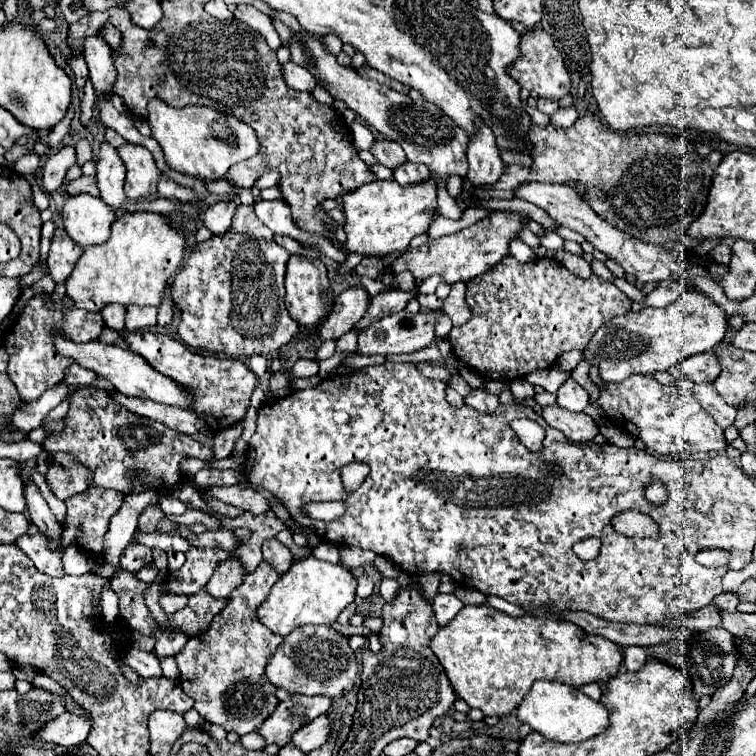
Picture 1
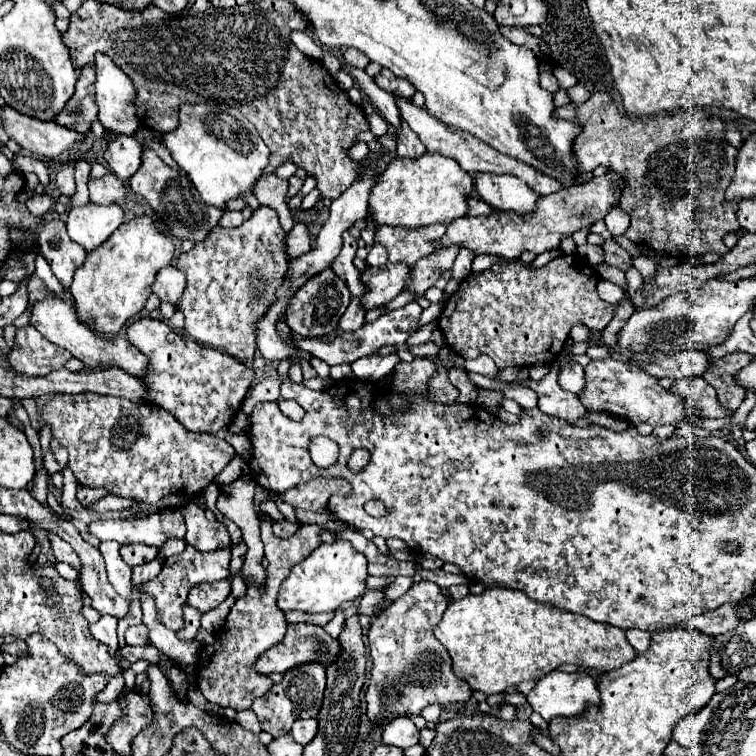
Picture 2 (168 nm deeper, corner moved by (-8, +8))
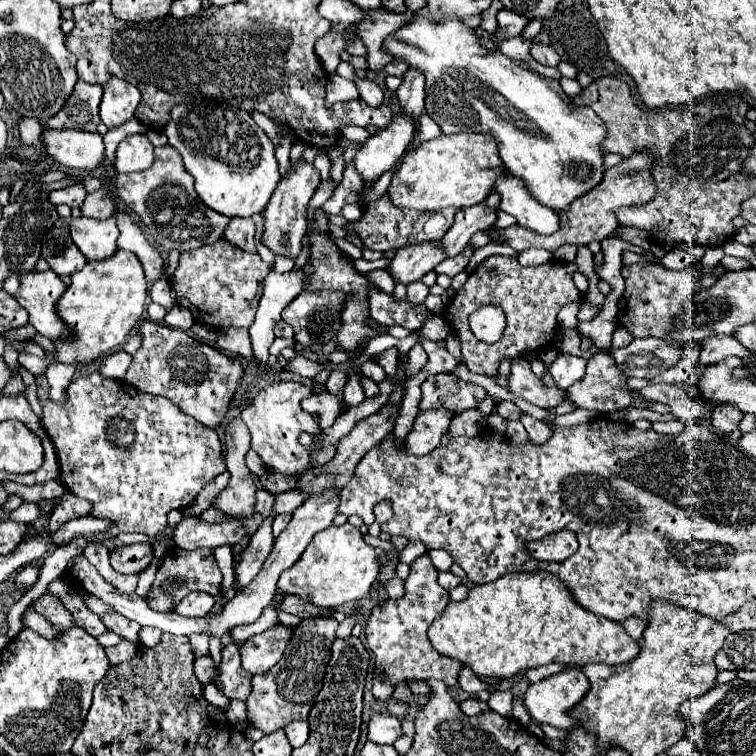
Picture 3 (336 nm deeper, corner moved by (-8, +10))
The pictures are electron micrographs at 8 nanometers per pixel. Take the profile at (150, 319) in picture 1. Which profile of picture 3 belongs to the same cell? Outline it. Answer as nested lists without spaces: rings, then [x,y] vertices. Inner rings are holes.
[[[160,278],[158,282],[154,282],[152,284],[152,290],[150,290],[150,298],[154,300],[154,302],[158,302],[160,306],[164,306],[164,308],[172,308],[174,304],[176,304],[176,296],[174,296],[174,290],[172,290],[172,284],[170,284],[170,280],[168,278]]]

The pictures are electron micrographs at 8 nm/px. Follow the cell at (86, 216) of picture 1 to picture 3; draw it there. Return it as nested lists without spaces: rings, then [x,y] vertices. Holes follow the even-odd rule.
[[[114,216],[108,220],[76,218],[70,222],[70,236],[86,260],[106,260],[118,250],[118,226]]]

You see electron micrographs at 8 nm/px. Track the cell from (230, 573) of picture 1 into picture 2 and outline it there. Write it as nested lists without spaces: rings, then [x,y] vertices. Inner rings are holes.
[[[224,578],[220,582],[212,582],[212,584],[200,584],[190,590],[188,604],[202,612],[208,612],[208,610],[216,608],[220,602],[224,602],[228,598],[230,590],[232,590],[232,586],[230,586],[228,578]]]

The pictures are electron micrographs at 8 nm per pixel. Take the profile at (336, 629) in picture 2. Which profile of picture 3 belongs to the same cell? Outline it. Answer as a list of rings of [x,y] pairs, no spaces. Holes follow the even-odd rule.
[[[316,616],[302,620],[286,646],[280,664],[272,666],[266,674],[256,674],[252,678],[252,692],[246,700],[248,722],[254,728],[260,728],[264,734],[282,730],[294,720],[306,720],[312,704],[316,702],[316,692],[320,692],[326,664],[330,660],[330,648],[334,642],[334,632],[338,622],[332,616]]]

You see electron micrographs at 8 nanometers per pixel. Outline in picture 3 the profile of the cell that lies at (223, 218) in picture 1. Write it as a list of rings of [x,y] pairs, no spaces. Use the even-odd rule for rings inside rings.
[[[236,218],[236,220],[230,220],[224,232],[224,238],[244,252],[258,254],[254,246],[254,234],[256,234],[256,224],[252,218]]]

